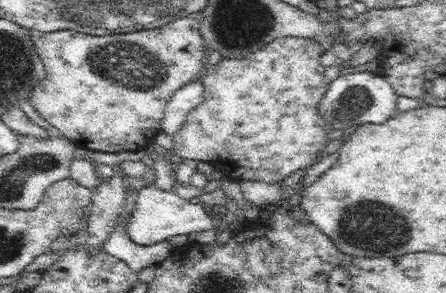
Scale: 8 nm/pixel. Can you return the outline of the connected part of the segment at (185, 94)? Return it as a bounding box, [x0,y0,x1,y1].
[162,79,204,136]

